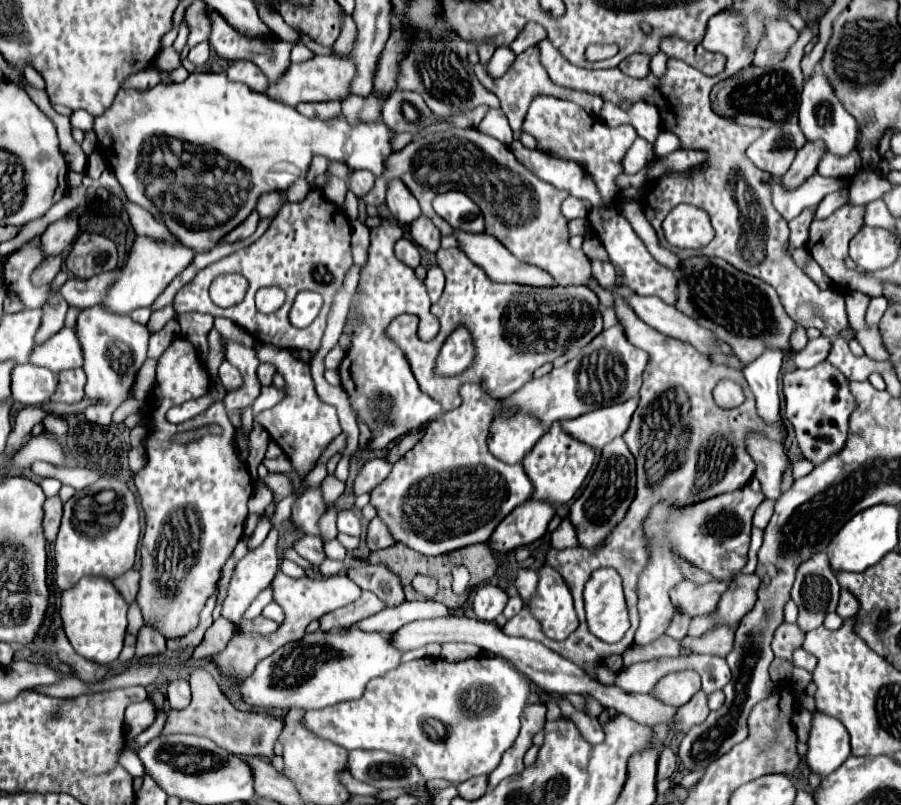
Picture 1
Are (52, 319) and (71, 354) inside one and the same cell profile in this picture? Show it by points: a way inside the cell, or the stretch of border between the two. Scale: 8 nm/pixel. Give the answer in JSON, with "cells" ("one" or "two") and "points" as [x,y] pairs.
{"cells":"two","points":[[36,345],[43,345],[46,341],[51,340],[53,336],[56,336],[56,333],[59,333],[65,327]]}

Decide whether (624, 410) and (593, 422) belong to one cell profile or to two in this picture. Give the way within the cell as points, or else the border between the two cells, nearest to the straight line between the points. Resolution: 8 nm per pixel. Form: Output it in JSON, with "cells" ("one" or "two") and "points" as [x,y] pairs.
{"cells":"one","points":[[608,412]]}

